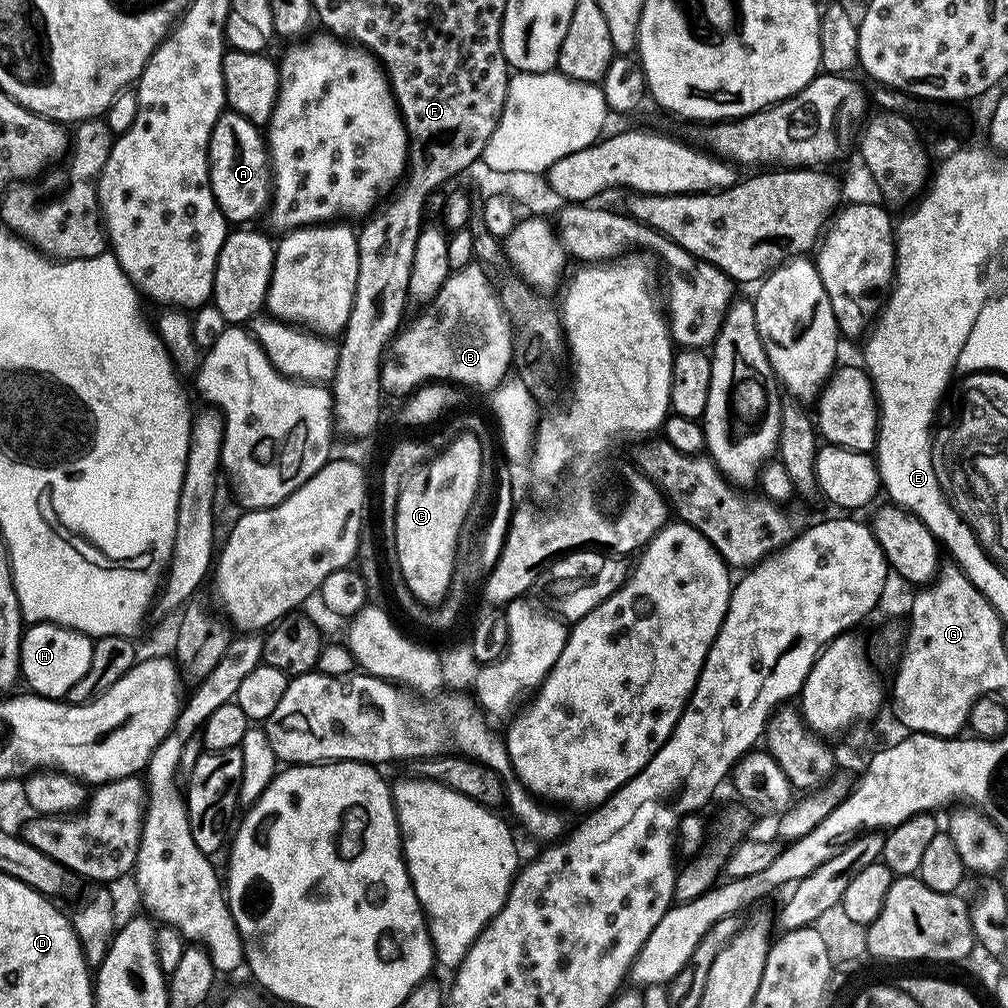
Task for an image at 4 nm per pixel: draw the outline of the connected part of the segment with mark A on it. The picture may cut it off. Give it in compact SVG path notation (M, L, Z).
M226 110L218 118L208 143L208 177L212 193L225 220L244 226L255 216L263 217L272 199L272 169L268 146L261 129L242 114Z

